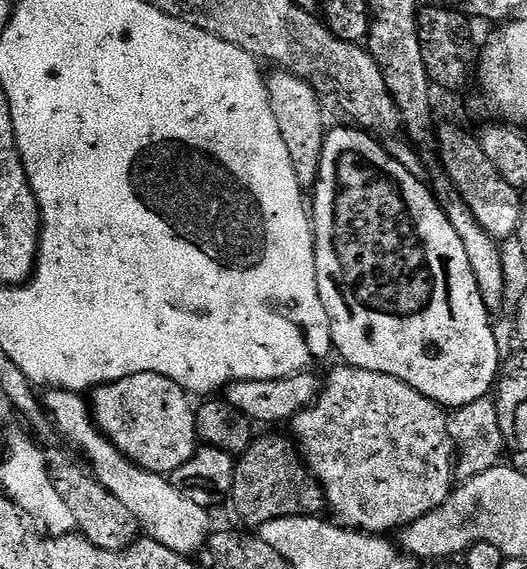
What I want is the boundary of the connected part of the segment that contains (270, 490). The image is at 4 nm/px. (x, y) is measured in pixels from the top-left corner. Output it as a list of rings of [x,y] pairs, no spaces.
[[[268,434],[265,438],[253,437],[250,448],[235,459],[230,503],[236,509],[237,516],[245,522],[245,527],[259,528],[270,520],[286,516],[316,516],[325,509],[324,490],[320,482],[308,469],[297,447],[285,438],[276,434]]]

